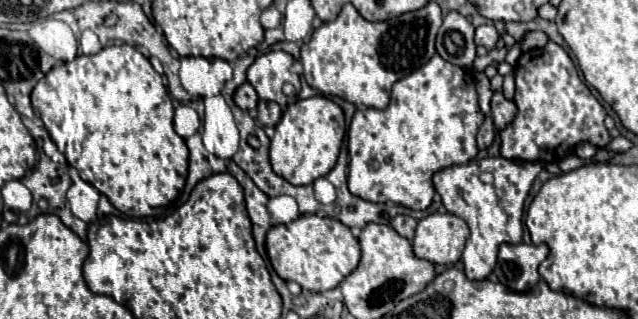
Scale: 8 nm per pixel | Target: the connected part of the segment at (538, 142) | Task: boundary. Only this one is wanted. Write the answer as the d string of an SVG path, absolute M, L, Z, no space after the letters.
M548 42L544 48L524 52L516 64L516 116L500 130L500 154L508 160L558 164L580 142L588 142L596 148L606 148L612 142L608 128L604 126L606 110L580 80L578 70L566 50L556 42Z

